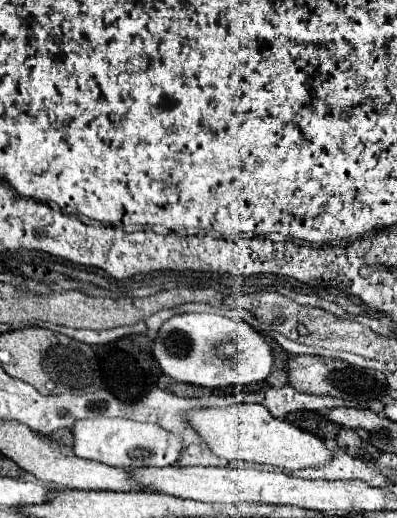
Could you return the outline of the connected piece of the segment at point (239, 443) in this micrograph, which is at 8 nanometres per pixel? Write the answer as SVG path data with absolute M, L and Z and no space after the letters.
M239 403L239 405L229 405L225 409L207 407L207 409L187 411L187 415L183 417L207 443L211 453L227 461L239 461L239 463L253 461L253 463L265 463L287 471L295 471L303 467L323 467L333 457L333 451L327 449L325 441L321 441L319 437L307 431L301 431L299 427L283 419L275 419L263 405Z

